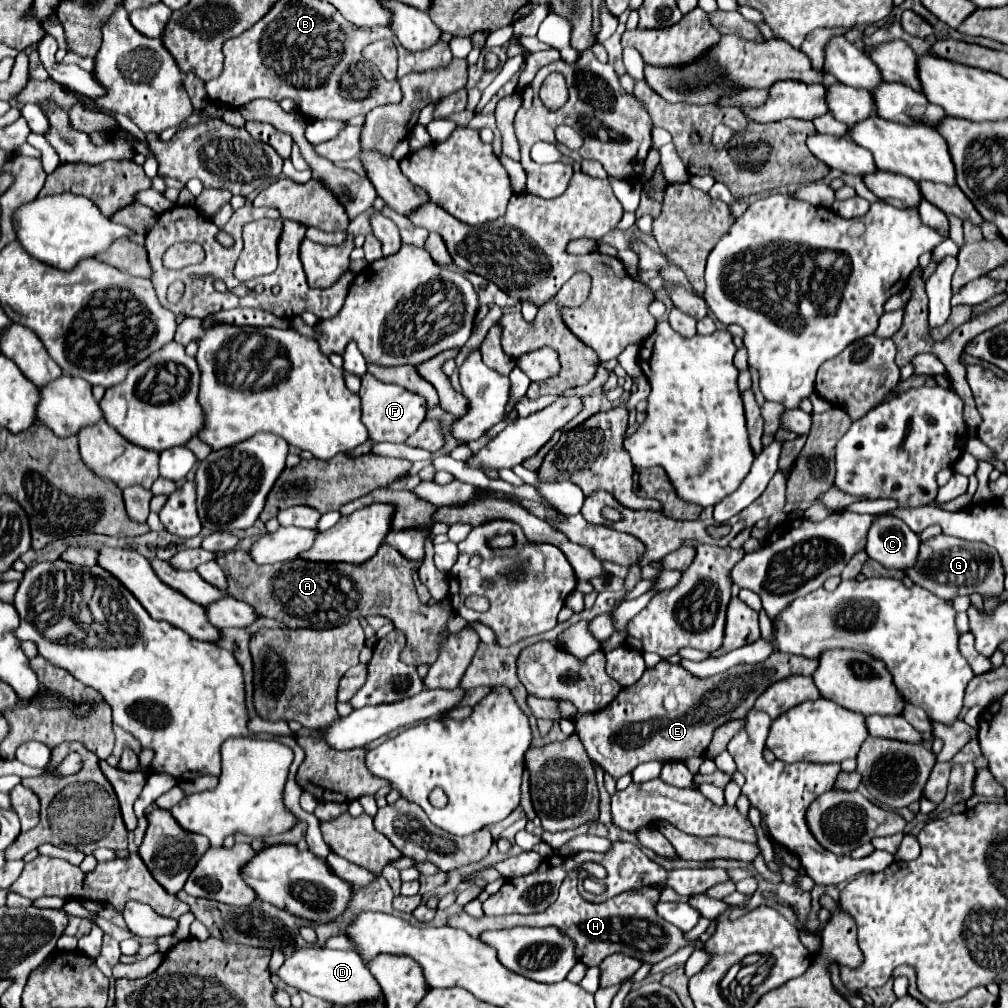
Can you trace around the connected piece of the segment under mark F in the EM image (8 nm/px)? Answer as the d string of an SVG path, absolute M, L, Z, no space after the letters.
M368 374L362 376L360 400L362 400L362 422L368 428L370 440L374 440L374 442L402 444L416 432L416 428L426 418L424 398L420 398L396 384L378 382L374 376L368 376Z

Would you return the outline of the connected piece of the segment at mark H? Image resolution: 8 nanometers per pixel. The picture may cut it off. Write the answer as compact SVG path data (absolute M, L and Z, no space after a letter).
M570 874L560 886L558 900L546 908L540 914L510 914L500 918L472 918L466 912L450 918L448 926L462 928L470 936L478 936L484 930L500 930L500 928L514 928L514 926L556 926L564 936L568 936L576 946L576 958L582 960L586 966L598 966L604 956L610 956L614 952L622 952L626 956L632 956L644 964L656 964L680 948L692 946L700 950L704 944L702 940L686 940L684 932L672 924L668 924L664 918L658 916L656 904L660 900L660 890L656 886L642 886L640 890L624 892L616 898L610 898L602 904L586 902L578 890L576 890L576 876Z

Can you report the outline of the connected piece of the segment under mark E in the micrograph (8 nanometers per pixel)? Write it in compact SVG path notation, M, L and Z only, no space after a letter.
M774 652L762 664L736 666L712 678L696 678L678 664L660 660L644 676L620 694L606 708L590 714L576 714L574 726L588 756L608 774L620 778L638 764L650 760L678 762L692 756L704 756L716 728L730 720L744 718L760 692L788 676L814 676L818 660Z

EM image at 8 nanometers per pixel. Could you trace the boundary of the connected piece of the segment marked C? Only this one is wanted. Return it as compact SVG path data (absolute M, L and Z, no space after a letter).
M880 516L868 532L866 552L884 568L896 568L904 572L914 568L918 560L920 536L912 532L902 520Z

